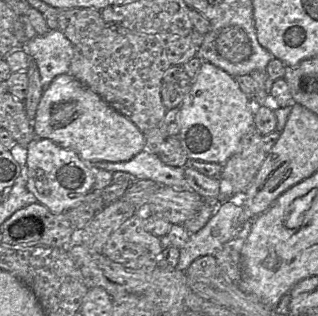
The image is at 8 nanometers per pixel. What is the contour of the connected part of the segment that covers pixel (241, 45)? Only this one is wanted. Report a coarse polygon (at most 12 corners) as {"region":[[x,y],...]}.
{"region":[[240,25],[222,28],[216,49],[233,63],[248,59],[250,40]]}

